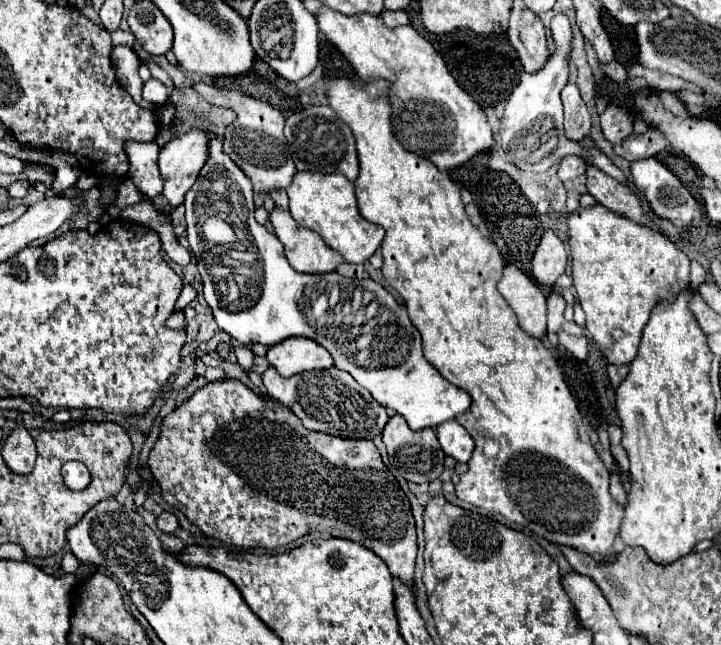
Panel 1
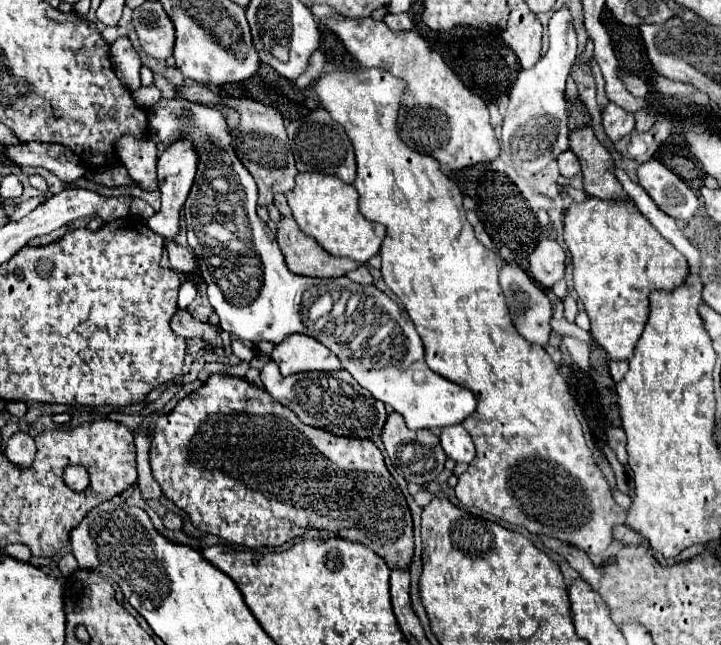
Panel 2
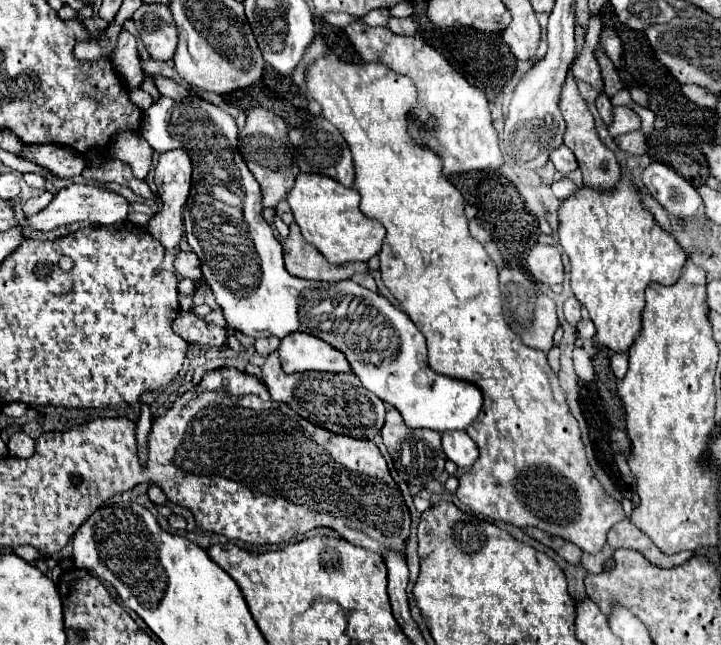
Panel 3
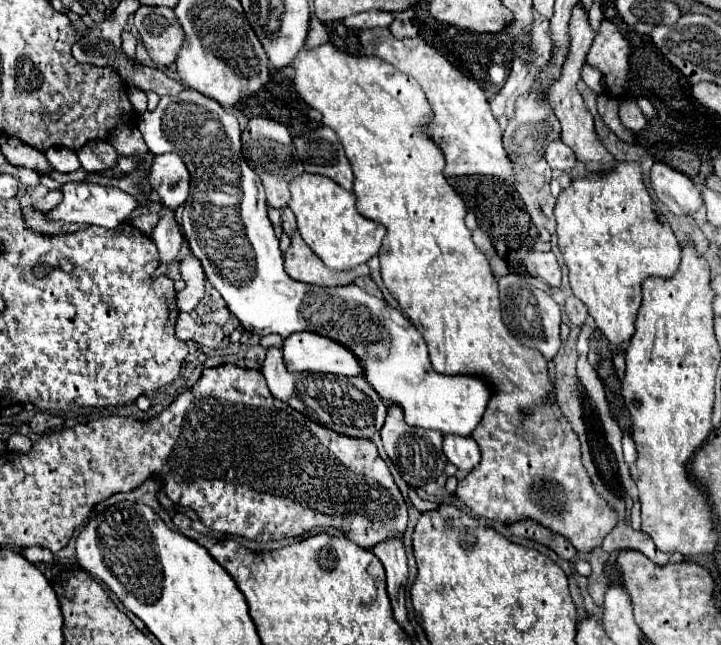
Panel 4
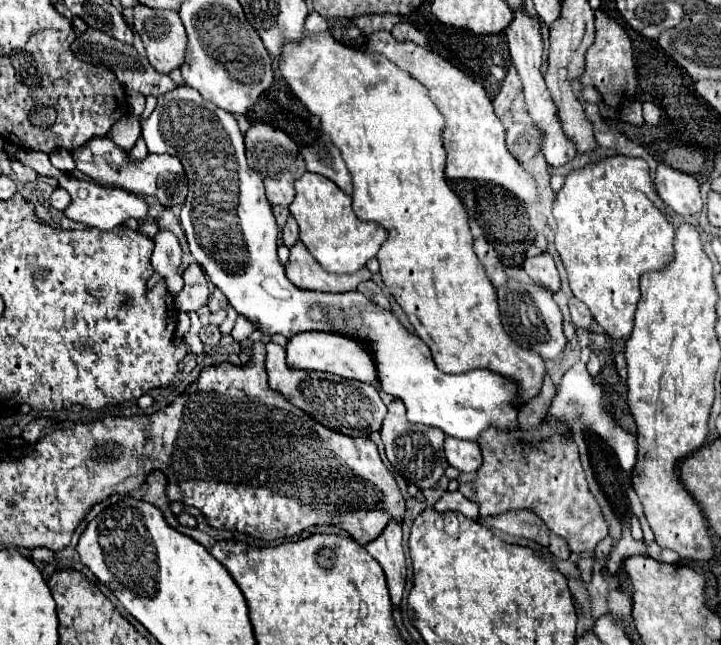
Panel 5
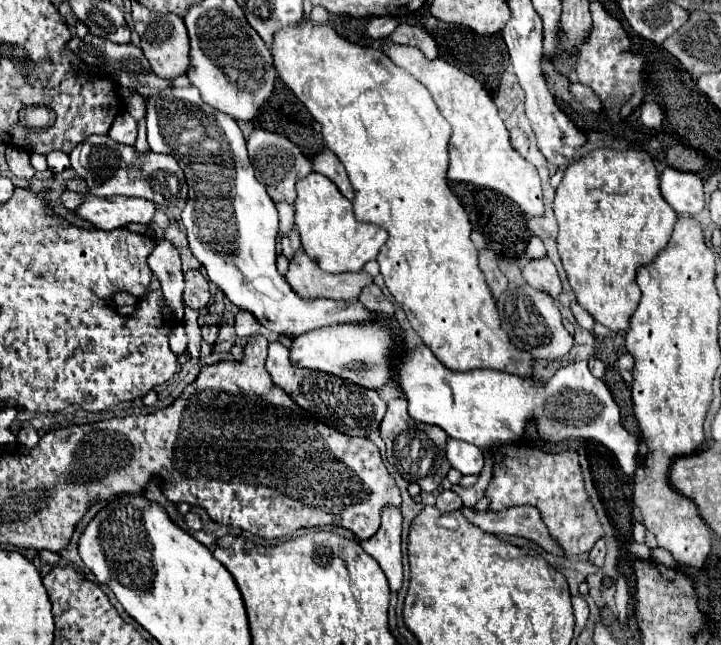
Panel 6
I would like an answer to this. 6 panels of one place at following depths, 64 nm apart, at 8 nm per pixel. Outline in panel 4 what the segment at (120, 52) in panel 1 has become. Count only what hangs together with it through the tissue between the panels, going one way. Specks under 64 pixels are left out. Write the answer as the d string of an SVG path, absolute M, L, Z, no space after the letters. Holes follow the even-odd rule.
M124 30L121 34L121 39L122 39L122 50L126 54L127 58L129 60L133 60L134 63L134 48L136 48L136 38L134 36Z

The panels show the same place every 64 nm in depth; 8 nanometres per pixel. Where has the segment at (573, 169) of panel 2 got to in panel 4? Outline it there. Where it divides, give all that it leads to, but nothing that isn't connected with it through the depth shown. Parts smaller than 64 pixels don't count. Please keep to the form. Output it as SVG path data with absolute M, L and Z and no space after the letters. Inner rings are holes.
M562 140L550 142L548 148L546 148L544 158L546 158L546 162L550 164L552 170L560 170L560 172L572 170L572 166L574 166L574 162L576 162L576 156L574 156L572 148L568 148Z

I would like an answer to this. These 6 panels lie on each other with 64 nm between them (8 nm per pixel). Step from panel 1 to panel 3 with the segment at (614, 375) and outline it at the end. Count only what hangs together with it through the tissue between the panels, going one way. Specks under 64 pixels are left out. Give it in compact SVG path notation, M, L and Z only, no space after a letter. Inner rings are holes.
M614 354L614 356L610 358L610 364L612 364L612 370L614 370L616 378L618 378L618 380L624 378L624 374L626 374L626 370L628 370L628 356L626 356L626 354Z

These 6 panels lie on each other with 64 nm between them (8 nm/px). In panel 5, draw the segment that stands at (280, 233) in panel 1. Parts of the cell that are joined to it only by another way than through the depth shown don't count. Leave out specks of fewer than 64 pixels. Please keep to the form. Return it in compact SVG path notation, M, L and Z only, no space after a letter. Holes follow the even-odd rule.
M298 240L296 246L290 250L290 260L286 266L288 280L302 288L302 290L314 290L314 292L356 292L358 284L364 280L370 280L368 268L362 268L354 274L338 276L326 272L310 252L306 252L304 244Z

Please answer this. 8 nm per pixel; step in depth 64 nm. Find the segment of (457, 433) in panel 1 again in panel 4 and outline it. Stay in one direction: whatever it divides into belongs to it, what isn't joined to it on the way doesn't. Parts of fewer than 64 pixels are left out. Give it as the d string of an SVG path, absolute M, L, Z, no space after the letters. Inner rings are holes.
M444 436L444 454L458 470L472 472L480 464L480 448L474 438Z

